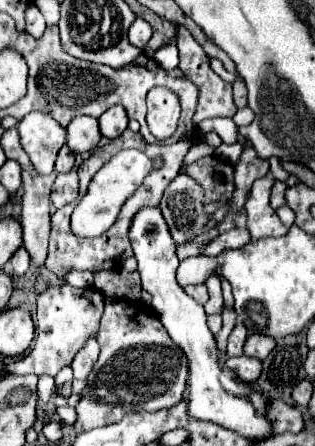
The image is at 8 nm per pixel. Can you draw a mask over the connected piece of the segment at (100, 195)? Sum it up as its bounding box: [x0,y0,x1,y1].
[71,150,151,238]

